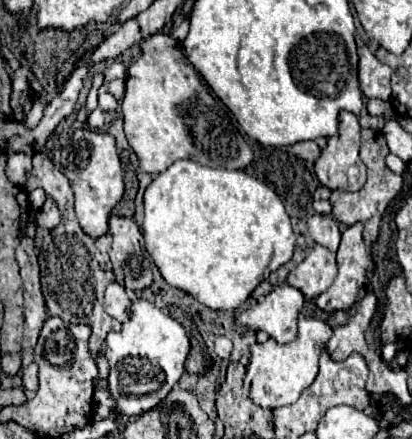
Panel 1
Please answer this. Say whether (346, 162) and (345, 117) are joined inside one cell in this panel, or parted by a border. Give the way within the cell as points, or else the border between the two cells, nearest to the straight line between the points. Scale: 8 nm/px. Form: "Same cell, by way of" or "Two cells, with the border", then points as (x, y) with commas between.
Same cell, by way of (344, 160)

